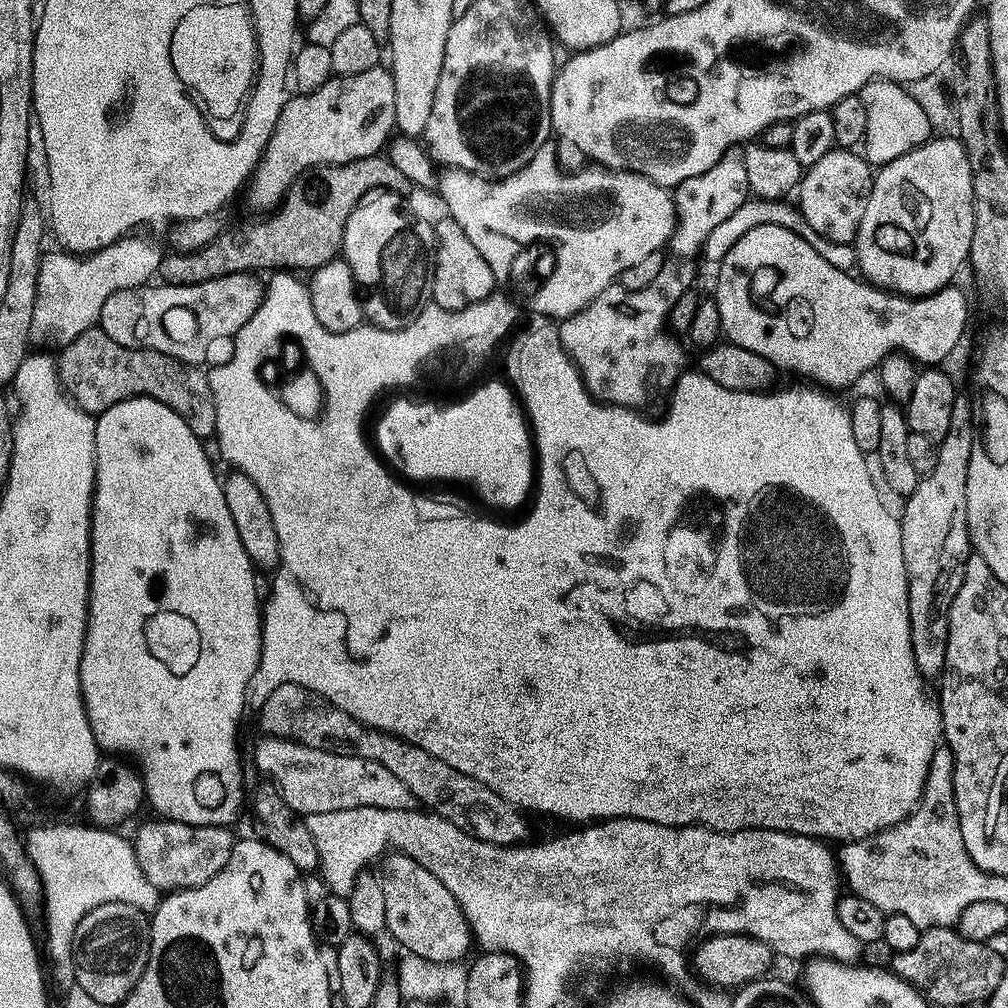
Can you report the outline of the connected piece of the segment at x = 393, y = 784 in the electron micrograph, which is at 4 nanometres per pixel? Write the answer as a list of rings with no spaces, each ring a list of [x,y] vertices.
[[[261,739],[256,748],[256,768],[280,791],[293,812],[307,818],[314,814],[334,814],[338,810],[377,808],[411,812],[418,801],[386,766],[351,754],[333,754],[307,748],[292,740]]]

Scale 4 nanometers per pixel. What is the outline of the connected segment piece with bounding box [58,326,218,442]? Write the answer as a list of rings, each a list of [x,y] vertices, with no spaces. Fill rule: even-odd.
[[[97,326],[59,353],[58,367],[65,393],[93,418],[99,418],[106,410],[114,410],[122,402],[150,398],[162,402],[162,406],[170,406],[199,440],[208,442],[216,435],[218,406],[214,402],[214,390],[208,381],[208,372],[197,365],[183,364],[181,360],[145,348],[118,346],[110,334]]]

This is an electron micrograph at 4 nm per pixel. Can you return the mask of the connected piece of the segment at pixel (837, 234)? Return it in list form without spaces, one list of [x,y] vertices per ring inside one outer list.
[[[833,150],[826,154],[826,158],[814,162],[814,166],[805,171],[798,189],[798,211],[810,230],[822,234],[824,240],[835,244],[855,245],[873,179],[873,165],[859,151]]]

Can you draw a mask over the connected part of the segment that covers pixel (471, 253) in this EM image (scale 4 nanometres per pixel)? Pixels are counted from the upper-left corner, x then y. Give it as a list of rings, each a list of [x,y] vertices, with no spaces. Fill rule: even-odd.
[[[444,218],[440,225],[435,225],[434,231],[436,247],[430,296],[435,307],[445,308],[448,312],[460,312],[464,308],[471,308],[473,304],[482,303],[493,295],[498,287],[494,270],[490,270],[486,258],[482,258],[482,254],[474,250],[474,242],[466,238],[466,230],[462,230],[456,220]]]

